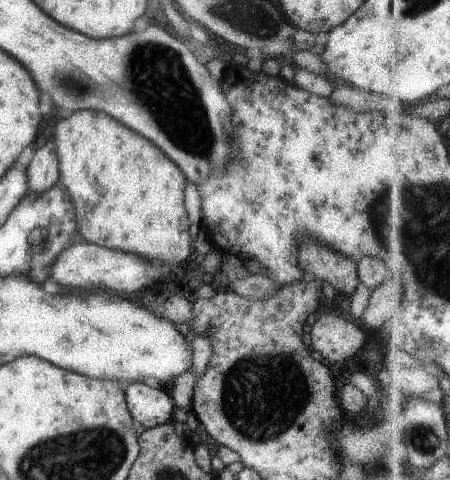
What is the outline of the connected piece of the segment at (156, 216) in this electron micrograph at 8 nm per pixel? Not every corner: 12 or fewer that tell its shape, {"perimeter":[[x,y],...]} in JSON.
{"perimeter":[[102,112],[53,129],[84,242],[177,266],[183,171]]}

